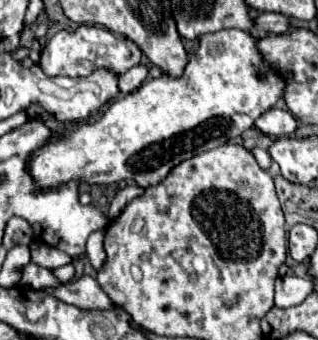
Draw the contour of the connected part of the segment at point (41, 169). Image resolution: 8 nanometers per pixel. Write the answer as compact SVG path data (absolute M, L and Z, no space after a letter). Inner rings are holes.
M221 29L217 33L205 33L199 41L199 47L181 73L181 77L159 75L143 83L137 91L113 101L107 111L93 125L79 125L71 131L61 133L57 141L37 149L35 159L29 163L31 175L39 187L55 187L63 181L85 181L89 185L109 185L123 179L135 179L139 187L157 185L167 177L167 173L185 159L191 159L195 153L201 155L209 149L225 145L227 141L239 137L243 131L253 127L253 121L275 107L283 97L283 91L289 83L289 75L277 73L271 69L269 61L257 49L257 39L241 29Z

